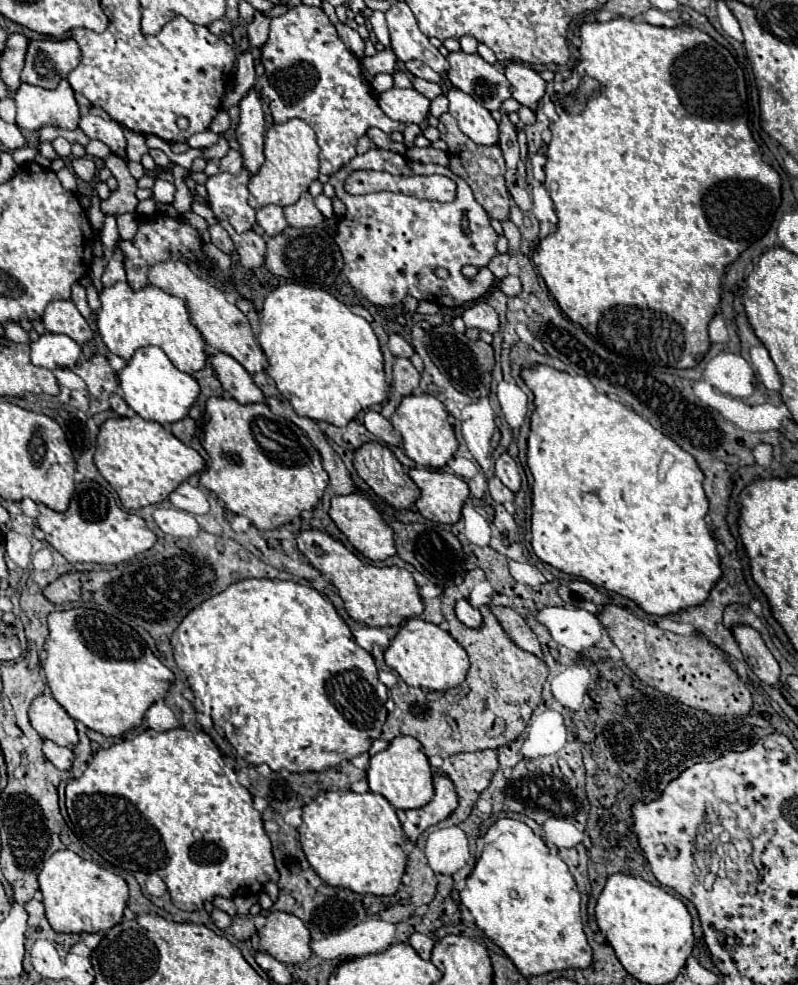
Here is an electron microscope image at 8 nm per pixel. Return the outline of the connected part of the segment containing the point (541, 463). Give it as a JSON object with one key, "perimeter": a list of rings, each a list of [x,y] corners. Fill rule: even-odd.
{"perimeter":[[[538,364],[536,368],[524,370],[522,376],[536,396],[534,398],[536,408],[530,416],[530,436],[528,436],[528,454],[526,454],[528,468],[534,476],[534,484],[532,484],[532,548],[534,548],[534,554],[542,562],[552,564],[554,568],[558,568],[570,576],[576,576],[580,580],[594,584],[594,586],[600,586],[600,588],[616,592],[624,598],[630,598],[646,614],[668,616],[668,614],[676,614],[680,610],[702,604],[708,598],[708,592],[712,590],[716,580],[722,576],[722,572],[720,572],[720,558],[718,558],[718,550],[716,550],[716,540],[712,538],[712,534],[704,522],[704,516],[708,512],[708,500],[706,500],[704,490],[702,490],[704,474],[696,466],[696,460],[688,452],[684,452],[676,442],[666,438],[660,430],[650,426],[648,420],[640,418],[634,410],[626,408],[618,400],[608,398],[606,394],[598,394],[586,376],[570,376],[568,372],[558,372],[550,366],[544,366],[544,364]]]}

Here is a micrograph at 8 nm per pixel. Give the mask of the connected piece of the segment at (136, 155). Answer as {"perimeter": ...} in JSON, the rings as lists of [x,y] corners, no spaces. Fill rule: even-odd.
{"perimeter":[[[120,124],[120,128],[124,130],[126,142],[128,142],[128,146],[126,146],[126,156],[128,156],[128,160],[130,160],[130,162],[138,162],[138,160],[141,160],[142,154],[148,152],[148,146],[146,146],[144,136],[142,136],[140,132],[134,132],[134,130],[126,128],[124,124]]]}

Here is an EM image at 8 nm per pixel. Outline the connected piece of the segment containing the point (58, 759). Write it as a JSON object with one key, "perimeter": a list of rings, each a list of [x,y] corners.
{"perimeter":[[[44,740],[44,756],[58,768],[58,770],[70,770],[74,754],[70,748],[62,748],[50,740]]]}

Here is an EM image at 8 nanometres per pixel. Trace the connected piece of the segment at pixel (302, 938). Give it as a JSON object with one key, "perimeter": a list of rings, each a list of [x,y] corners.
{"perimeter":[[[272,910],[266,916],[266,924],[258,930],[260,948],[274,956],[282,964],[306,962],[310,950],[310,930],[294,914]]]}

